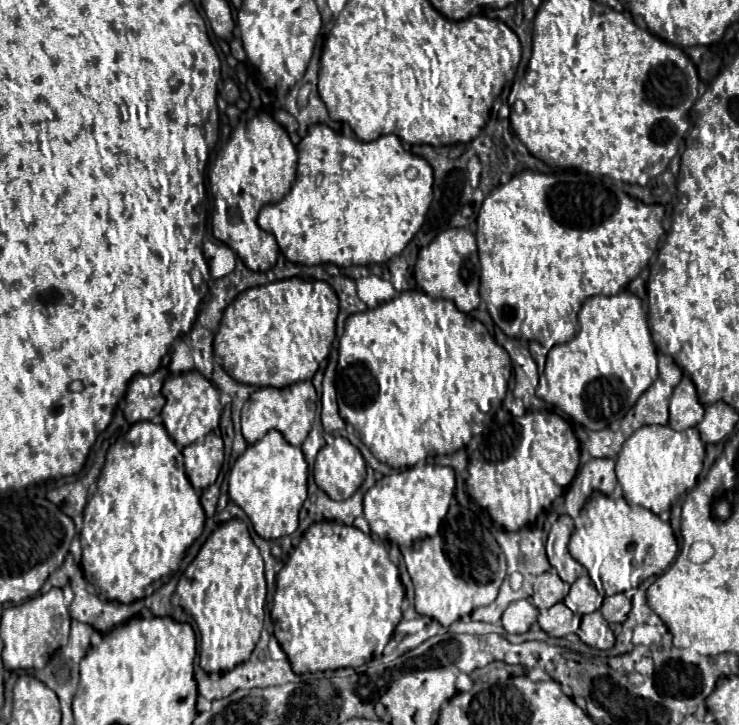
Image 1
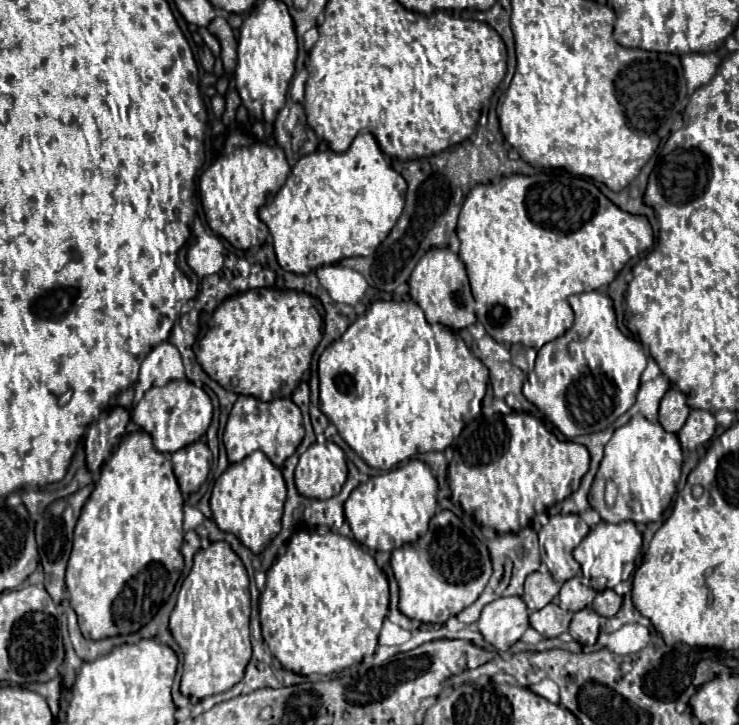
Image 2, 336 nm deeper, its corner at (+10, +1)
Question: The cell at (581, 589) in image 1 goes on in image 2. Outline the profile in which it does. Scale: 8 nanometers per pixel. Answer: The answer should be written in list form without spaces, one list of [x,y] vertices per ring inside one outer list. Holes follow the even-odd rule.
[[[574,576],[562,584],[562,590],[558,594],[558,606],[564,610],[570,610],[570,612],[578,612],[578,610],[590,606],[594,596],[596,596],[596,590],[584,586],[582,580],[578,576]]]

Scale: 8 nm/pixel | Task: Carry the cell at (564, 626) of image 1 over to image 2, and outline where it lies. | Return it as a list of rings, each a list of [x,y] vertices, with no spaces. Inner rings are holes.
[[[550,602],[542,610],[536,610],[530,614],[530,626],[544,638],[556,638],[562,632],[566,632],[570,626],[570,620],[572,620],[572,614],[562,610],[554,602]]]

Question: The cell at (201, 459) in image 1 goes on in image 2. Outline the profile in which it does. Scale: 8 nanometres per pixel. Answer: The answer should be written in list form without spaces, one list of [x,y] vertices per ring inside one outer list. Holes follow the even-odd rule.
[[[194,442],[172,454],[172,468],[184,496],[196,492],[210,472],[210,450],[204,442]]]

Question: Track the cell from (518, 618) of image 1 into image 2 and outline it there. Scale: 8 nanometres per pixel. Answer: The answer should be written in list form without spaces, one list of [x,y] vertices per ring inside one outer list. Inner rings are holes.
[[[498,598],[490,602],[478,620],[480,634],[498,650],[508,650],[526,632],[530,610],[522,598]]]

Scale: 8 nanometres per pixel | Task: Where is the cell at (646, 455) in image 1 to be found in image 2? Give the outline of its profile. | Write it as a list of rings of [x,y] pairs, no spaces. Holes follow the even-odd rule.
[[[634,414],[628,424],[612,434],[610,442],[604,448],[604,460],[600,462],[590,492],[590,506],[606,522],[654,522],[670,506],[672,496],[676,494],[683,461],[683,450],[676,434],[666,432],[658,422],[648,422],[642,414]],[[608,478],[618,484],[617,498],[611,505],[605,502]]]

